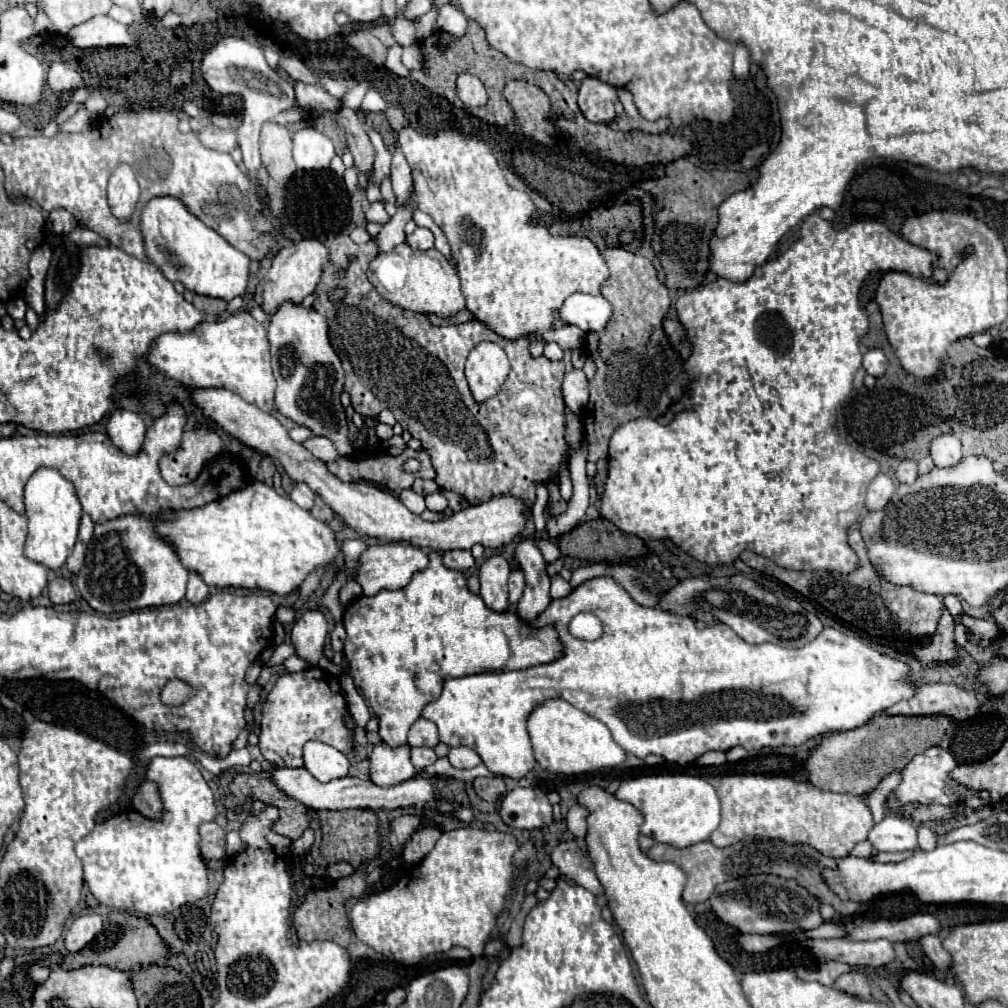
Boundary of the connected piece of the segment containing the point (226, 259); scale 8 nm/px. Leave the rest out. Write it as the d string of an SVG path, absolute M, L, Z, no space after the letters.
M174 196L150 198L140 214L140 234L144 238L146 256L166 280L182 282L196 294L222 300L232 300L246 292L250 280L250 258L198 220L182 200Z

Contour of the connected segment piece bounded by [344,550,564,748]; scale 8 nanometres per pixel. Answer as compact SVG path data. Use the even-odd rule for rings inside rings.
M428 552L428 566L414 572L410 582L400 590L380 590L376 596L360 596L348 604L344 612L344 628L348 638L344 642L344 656L350 666L348 672L356 686L368 700L368 706L380 720L380 736L390 748L406 744L408 728L422 714L422 708L436 700L442 692L446 678L500 672L500 670L524 670L538 664L554 662L562 656L562 642L554 626L532 626L516 612L490 610L478 594L472 594L466 586L466 578L460 570L450 570L442 564L440 552Z

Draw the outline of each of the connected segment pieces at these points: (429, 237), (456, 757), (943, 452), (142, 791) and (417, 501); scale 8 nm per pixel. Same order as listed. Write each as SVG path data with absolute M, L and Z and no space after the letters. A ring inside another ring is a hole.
M416 228L414 234L406 238L406 242L416 250L430 250L434 248L434 234L428 228Z
M468 746L450 748L448 760L450 760L450 764L456 766L456 768L474 768L474 766L478 766L478 764L482 762L480 756L478 756L472 748L468 748Z
M942 434L930 442L930 456L938 468L950 468L960 462L960 440L952 434Z
M142 782L132 796L132 806L148 818L160 818L162 800L158 796L158 786L154 782Z
M402 490L402 492L400 492L400 500L402 500L404 506L406 506L408 510L412 510L414 514L420 515L426 510L426 506L424 506L424 496L420 496L420 494L412 492L412 490Z

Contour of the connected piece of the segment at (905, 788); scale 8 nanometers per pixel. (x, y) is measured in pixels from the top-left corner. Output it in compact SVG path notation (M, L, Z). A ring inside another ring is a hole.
M940 746L928 748L926 752L914 756L904 768L902 768L902 780L900 784L892 790L892 798L900 800L902 804L922 804L922 806L930 806L930 804L942 804L942 806L960 806L964 804L964 800L970 796L978 796L982 800L990 800L990 794L986 790L970 790L962 784L958 784L950 772L956 768L956 758L946 752Z

